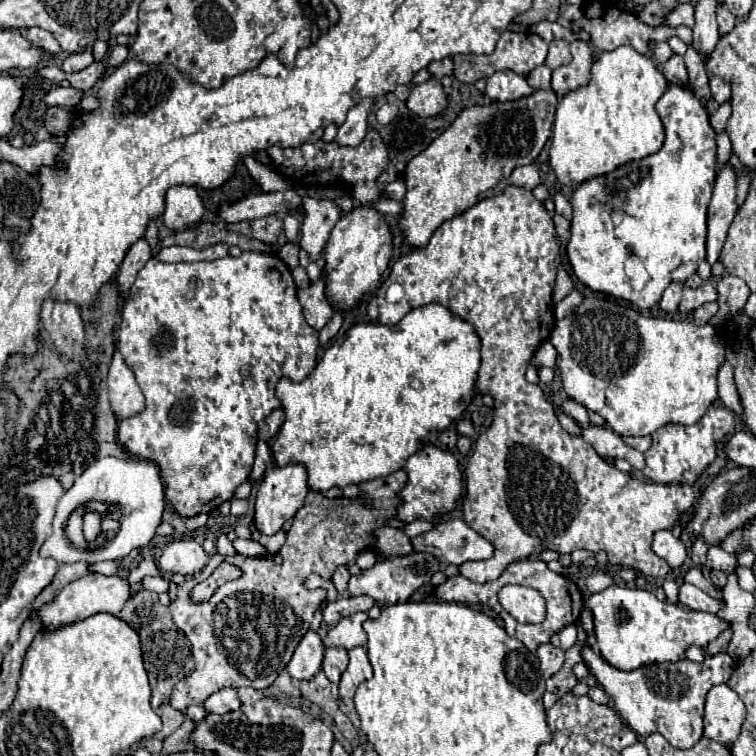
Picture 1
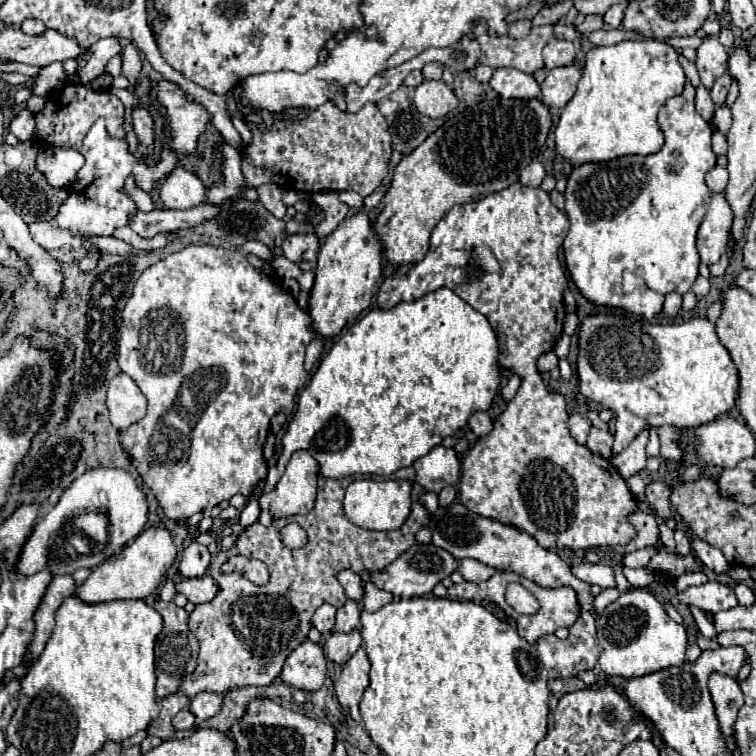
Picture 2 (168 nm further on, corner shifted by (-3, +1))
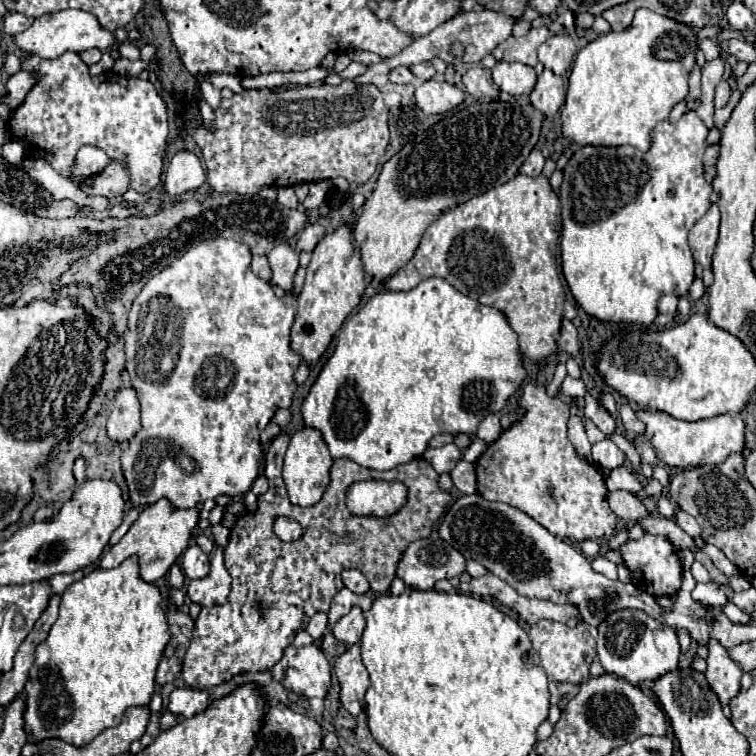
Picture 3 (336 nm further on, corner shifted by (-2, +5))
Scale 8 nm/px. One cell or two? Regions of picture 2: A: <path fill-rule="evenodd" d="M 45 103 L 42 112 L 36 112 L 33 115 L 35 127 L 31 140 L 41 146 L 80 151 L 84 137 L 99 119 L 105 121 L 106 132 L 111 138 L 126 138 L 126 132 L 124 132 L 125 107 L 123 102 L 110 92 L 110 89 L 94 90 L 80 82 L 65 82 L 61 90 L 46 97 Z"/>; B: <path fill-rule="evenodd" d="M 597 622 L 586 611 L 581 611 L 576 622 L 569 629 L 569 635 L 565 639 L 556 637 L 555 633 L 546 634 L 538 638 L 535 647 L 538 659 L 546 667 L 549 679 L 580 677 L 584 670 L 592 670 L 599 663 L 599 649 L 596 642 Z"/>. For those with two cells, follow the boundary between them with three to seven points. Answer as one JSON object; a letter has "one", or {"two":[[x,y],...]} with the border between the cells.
{"A":"one","B":"one"}

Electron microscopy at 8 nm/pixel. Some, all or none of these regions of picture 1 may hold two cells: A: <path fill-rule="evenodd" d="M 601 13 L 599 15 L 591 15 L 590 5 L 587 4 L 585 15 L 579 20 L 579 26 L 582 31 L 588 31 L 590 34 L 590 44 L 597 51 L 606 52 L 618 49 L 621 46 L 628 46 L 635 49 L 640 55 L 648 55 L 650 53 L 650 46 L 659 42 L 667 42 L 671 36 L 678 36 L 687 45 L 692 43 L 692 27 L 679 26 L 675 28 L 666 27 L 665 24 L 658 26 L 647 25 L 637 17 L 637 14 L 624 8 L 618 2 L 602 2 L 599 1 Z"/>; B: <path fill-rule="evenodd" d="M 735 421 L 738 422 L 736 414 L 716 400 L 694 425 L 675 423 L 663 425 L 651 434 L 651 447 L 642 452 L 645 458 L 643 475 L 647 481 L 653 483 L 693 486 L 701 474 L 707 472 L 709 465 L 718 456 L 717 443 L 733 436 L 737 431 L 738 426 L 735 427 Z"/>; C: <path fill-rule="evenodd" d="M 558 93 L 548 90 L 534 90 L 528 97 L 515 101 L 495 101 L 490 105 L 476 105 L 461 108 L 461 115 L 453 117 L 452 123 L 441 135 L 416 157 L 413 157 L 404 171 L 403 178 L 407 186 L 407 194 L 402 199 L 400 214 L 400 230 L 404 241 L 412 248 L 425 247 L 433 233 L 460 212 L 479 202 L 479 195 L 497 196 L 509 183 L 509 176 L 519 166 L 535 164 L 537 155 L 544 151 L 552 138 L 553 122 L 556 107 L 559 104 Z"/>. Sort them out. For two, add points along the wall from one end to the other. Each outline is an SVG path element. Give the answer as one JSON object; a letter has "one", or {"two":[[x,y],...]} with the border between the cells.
{"A":"one","B":"one","C":"one"}

